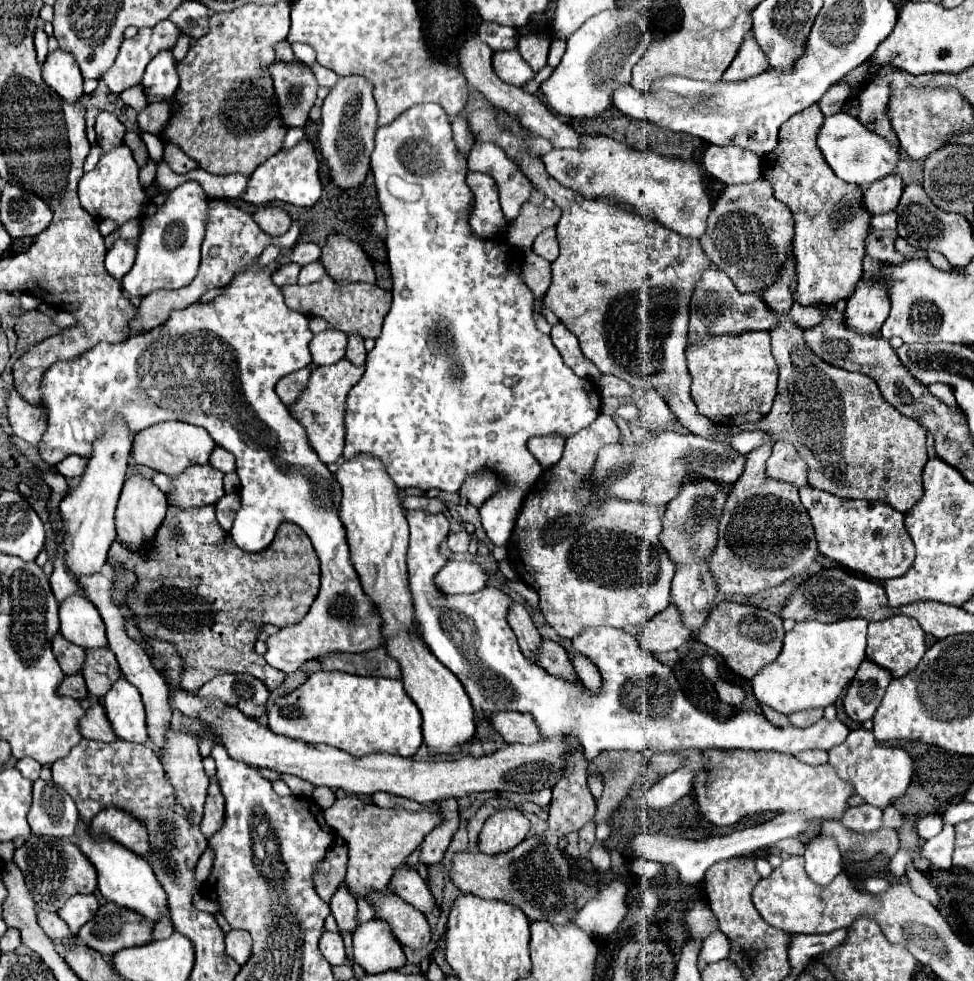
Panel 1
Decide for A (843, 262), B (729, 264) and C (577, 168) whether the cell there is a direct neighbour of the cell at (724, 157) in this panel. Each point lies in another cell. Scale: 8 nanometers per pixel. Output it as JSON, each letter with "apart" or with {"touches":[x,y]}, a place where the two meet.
{"A":{"touches":[761,166]},"B":{"touches":[745,182]},"C":{"touches":[703,167]}}

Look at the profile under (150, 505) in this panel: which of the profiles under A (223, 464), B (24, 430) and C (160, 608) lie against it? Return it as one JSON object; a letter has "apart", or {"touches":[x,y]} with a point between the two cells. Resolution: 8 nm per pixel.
{"A":"apart","B":"apart","C":{"touches":[146,541]}}

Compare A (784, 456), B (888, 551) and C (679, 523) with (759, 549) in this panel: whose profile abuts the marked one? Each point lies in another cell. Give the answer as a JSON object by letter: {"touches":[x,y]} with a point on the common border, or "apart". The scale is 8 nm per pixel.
{"A":{"touches":[775,478]},"B":{"touches":[809,519]},"C":{"touches":[717,529]}}

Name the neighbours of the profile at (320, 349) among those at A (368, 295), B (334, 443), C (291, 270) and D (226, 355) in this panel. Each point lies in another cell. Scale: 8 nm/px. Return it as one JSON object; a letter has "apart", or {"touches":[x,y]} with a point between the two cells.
{"A":{"touches":[339,329]},"B":{"touches":[331,363]},"C":"apart","D":{"touches":[309,349]}}

